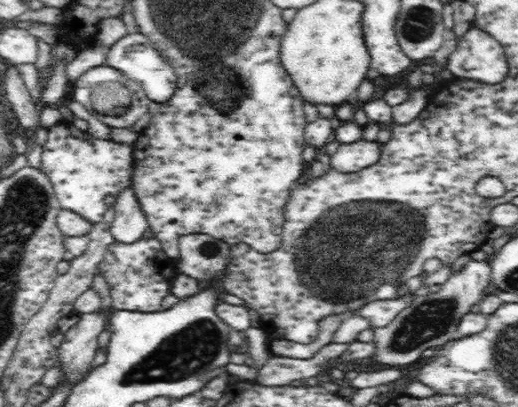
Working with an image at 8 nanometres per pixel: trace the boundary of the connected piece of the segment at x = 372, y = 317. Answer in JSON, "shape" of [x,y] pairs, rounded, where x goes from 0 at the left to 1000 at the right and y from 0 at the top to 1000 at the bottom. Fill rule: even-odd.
{"shape":[[[784,722],[770,727],[759,737],[724,737],[712,740],[703,752],[689,759],[689,769],[697,779],[705,779],[714,789],[720,808],[743,803],[755,794],[763,776],[782,759],[797,740],[797,727]]]}

